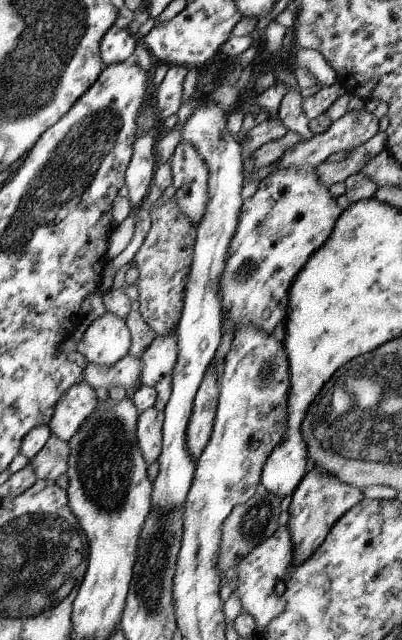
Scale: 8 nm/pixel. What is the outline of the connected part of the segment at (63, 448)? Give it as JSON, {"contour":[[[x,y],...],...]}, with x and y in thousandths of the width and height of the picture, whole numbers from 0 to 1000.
{"contour":[[[129,678],[112,697],[82,716],[75,716],[90,745],[142,750],[152,741],[167,738],[172,708],[172,692]]]}

